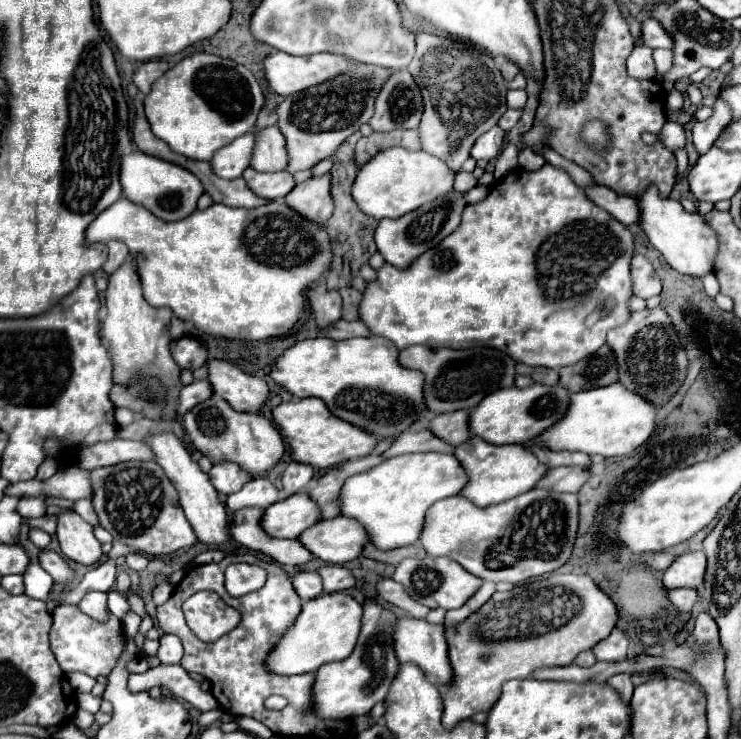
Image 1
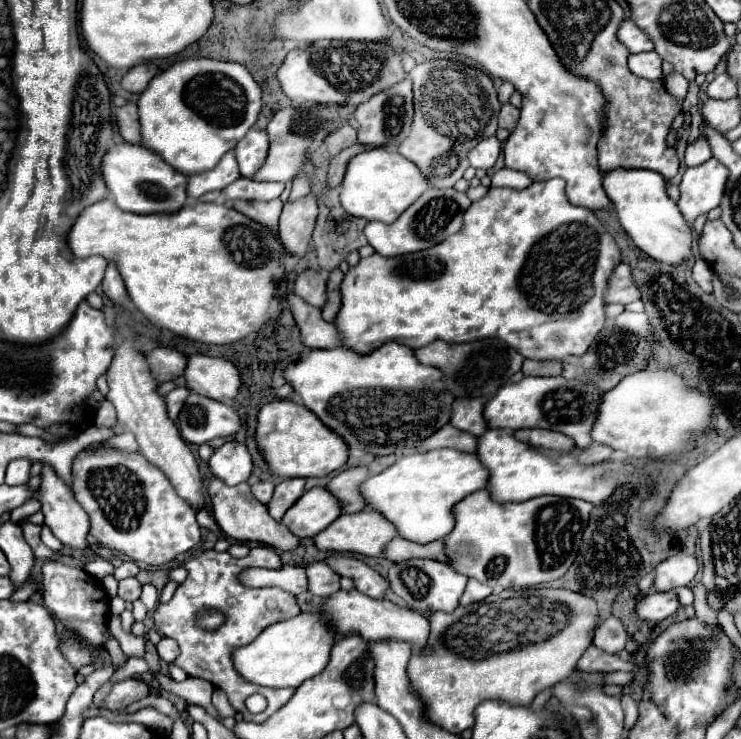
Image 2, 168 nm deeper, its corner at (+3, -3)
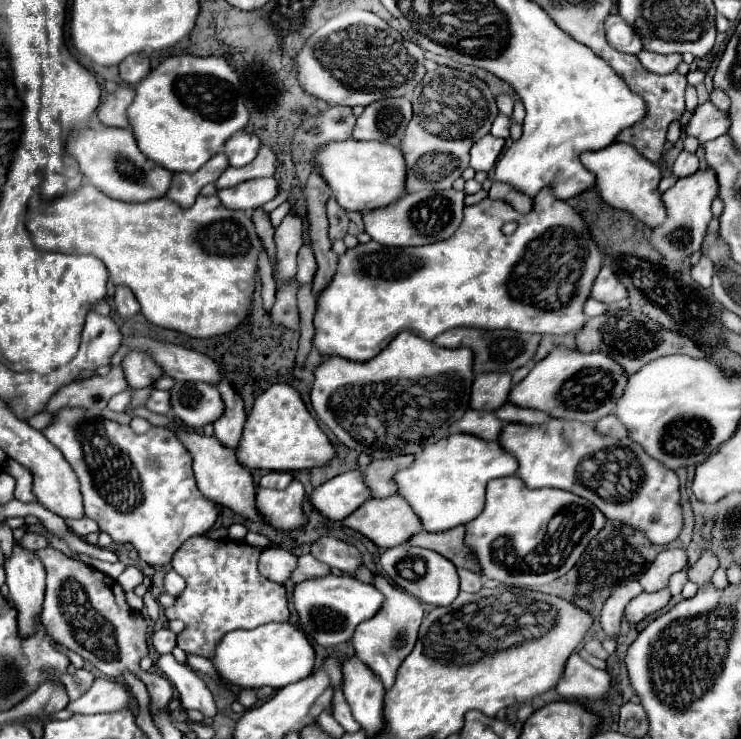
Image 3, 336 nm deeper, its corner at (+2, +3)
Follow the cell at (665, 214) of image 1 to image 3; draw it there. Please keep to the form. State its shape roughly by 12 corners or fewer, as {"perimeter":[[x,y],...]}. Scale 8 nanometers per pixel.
{"perimeter":[[631,145],[581,153],[607,205],[655,229],[659,165]]}

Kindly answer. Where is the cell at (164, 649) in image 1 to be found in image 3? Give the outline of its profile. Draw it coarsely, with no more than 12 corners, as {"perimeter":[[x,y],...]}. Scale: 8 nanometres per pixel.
{"perimeter":[[171,629],[153,633],[157,653],[171,653],[177,645],[177,635]]}

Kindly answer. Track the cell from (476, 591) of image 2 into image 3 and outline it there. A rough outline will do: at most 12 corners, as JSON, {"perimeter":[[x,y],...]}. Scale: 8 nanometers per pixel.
{"perimeter":[[459,569],[461,591],[477,593],[483,581],[477,573]]}

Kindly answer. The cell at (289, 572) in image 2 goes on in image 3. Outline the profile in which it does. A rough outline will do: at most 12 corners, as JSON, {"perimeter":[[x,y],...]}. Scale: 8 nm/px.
{"perimeter":[[265,549],[259,573],[285,583],[297,557],[285,549]]}

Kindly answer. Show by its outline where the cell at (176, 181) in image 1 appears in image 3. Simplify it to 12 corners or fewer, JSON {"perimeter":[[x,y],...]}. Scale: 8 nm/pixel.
{"perimeter":[[131,129],[69,141],[85,183],[111,199],[165,197],[173,173],[147,159]]}

